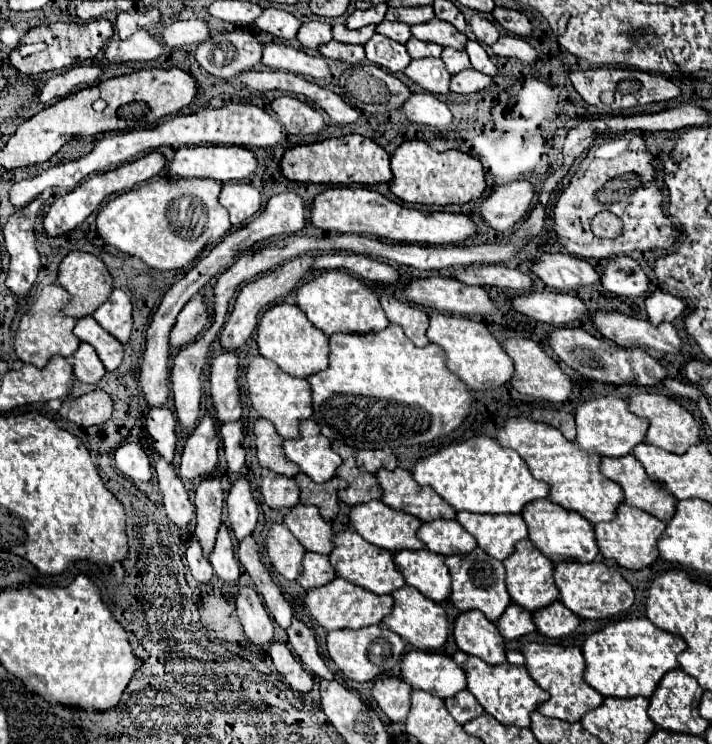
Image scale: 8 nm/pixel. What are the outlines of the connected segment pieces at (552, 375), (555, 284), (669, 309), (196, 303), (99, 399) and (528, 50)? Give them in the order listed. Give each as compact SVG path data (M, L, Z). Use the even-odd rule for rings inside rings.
M510 337L502 343L502 347L514 361L514 375L512 375L510 383L518 393L530 395L536 399L544 399L544 401L552 401L552 403L560 403L560 401L568 399L568 395L572 393L572 381L568 375L564 375L564 371L558 367L558 363L546 355L546 351L542 349L540 343L536 343L532 339Z
M542 255L530 267L548 287L558 291L576 291L600 281L600 271L584 259L572 255Z
M656 289L650 297L646 297L646 311L648 311L650 321L654 325L660 325L666 321L668 323L676 321L678 317L682 317L688 311L688 307L680 297L674 297L670 293Z
M196 295L184 305L184 309L180 311L180 315L172 327L170 349L178 351L184 345L192 343L198 337L198 333L204 329L206 321L208 321L206 299L202 295Z
M94 389L78 399L64 399L58 413L78 425L100 425L112 415L112 399L106 391Z
M502 35L502 37L492 45L492 51L494 51L494 55L498 55L498 57L520 59L520 61L524 61L524 63L532 63L532 61L536 61L536 57L538 57L536 49L534 49L528 41L524 41L524 39L520 39L520 37L514 37L514 35Z

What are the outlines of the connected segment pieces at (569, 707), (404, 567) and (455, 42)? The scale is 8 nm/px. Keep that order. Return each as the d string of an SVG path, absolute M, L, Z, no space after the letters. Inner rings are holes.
M526 643L520 653L524 655L526 663L524 667L528 669L530 677L544 689L550 693L550 699L540 703L536 707L538 713L546 715L546 717L556 717L556 719L564 719L568 723L576 723L582 719L582 715L588 709L598 707L604 699L600 697L600 693L596 693L590 685L586 685L582 681L584 675L584 657L580 653L578 647L562 647L562 645L554 645L554 643Z
M428 549L398 551L394 565L406 583L416 587L424 597L440 603L450 595L450 571L442 555L430 553Z
M432 19L428 23L420 23L412 27L412 35L420 41L432 41L442 47L452 47L456 51L464 51L468 37L454 29L454 25L444 23L442 19Z

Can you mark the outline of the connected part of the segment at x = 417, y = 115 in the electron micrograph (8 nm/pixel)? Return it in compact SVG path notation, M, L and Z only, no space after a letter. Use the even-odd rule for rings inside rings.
M416 93L412 95L402 111L406 113L406 117L414 123L420 123L420 125L432 125L432 127L438 127L438 129L444 129L452 123L452 111L450 107L440 101L438 97L434 97L432 93Z

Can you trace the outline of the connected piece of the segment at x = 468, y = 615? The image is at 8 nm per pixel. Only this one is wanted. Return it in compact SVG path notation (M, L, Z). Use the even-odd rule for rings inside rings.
M464 611L454 621L454 641L458 649L468 655L480 657L488 665L500 665L504 657L504 637L496 625L484 617L482 611Z

